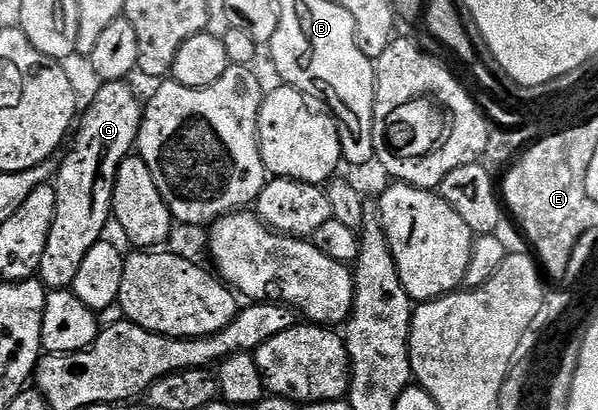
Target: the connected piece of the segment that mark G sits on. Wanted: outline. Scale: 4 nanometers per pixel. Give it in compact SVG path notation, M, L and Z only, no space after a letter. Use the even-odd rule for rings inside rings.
M127 81L106 82L92 98L88 111L83 111L78 129L71 139L72 148L54 174L56 188L56 211L50 236L46 240L46 252L38 277L49 291L67 290L86 252L105 237L104 229L112 218L112 197L118 168L122 160L133 153L140 137L140 122L144 118L142 102L136 99ZM84 118L84 120L83 120ZM80 126L80 131L79 130Z

